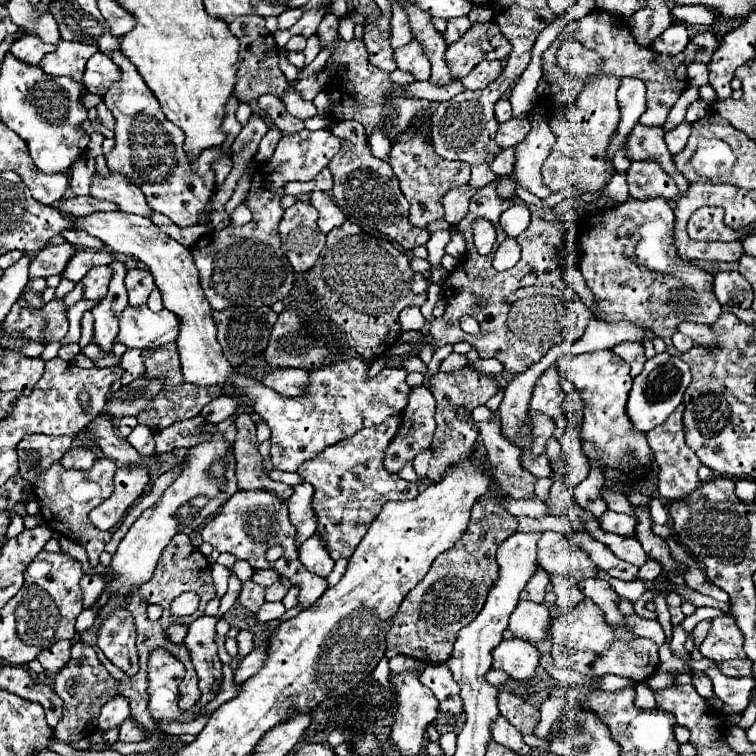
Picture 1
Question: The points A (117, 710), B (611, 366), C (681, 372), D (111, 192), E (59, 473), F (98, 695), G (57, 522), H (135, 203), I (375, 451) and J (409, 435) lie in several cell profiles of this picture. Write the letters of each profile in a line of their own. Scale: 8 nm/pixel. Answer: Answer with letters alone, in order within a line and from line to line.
A
B
C
D H
E G
F
I
J

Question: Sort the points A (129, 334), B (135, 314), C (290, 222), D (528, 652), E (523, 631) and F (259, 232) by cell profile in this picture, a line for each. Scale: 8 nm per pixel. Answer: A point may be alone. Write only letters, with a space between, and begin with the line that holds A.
A B
C
D
E
F

